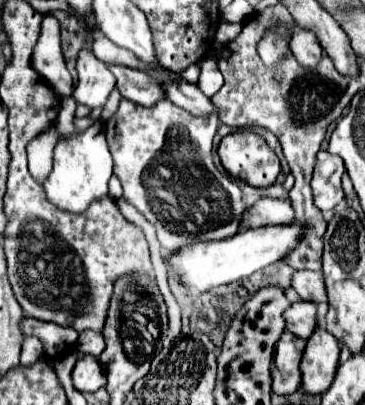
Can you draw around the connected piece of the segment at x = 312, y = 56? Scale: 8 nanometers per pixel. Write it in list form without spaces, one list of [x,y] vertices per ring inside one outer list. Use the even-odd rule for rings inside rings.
[[[299,29],[297,33],[293,33],[291,51],[301,65],[315,65],[321,59],[321,53],[323,53],[317,37],[307,29]]]

